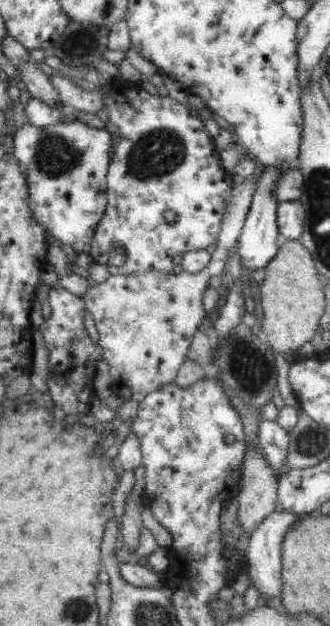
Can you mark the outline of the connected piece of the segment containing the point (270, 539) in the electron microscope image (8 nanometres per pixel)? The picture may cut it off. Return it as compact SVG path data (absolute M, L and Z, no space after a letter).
M274 511L261 522L249 539L249 545L244 553L248 560L246 567L251 582L257 587L259 593L261 593L261 605L278 603L280 591L284 588L281 573L282 543L287 534L287 530L289 530L297 520L298 516L295 514Z

